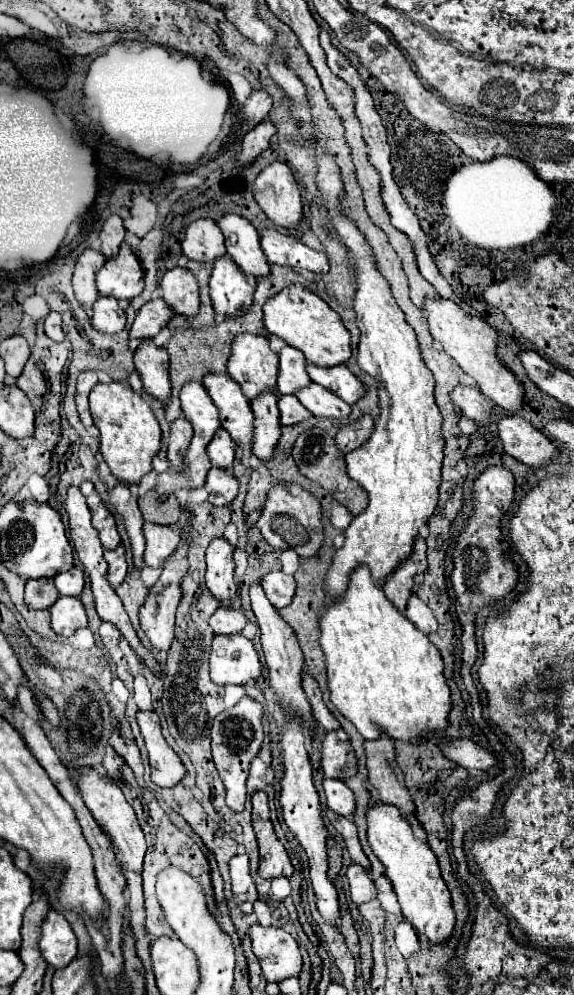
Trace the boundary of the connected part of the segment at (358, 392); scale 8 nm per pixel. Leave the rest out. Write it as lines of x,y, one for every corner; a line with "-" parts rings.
306,364
306,372
312,382
328,388
348,404
354,404
358,398
364,396
364,384
344,364
332,366
332,368

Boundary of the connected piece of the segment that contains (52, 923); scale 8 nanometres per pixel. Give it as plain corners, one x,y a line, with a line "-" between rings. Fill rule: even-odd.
50,910
46,920
42,922
38,946
44,962
52,968
64,968
74,960
76,936
66,918
56,910

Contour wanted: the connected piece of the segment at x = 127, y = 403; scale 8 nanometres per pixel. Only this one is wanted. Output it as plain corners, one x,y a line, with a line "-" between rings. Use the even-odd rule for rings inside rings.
112,380
92,388
90,412
100,430
100,452
110,472
126,484
138,484
140,478
152,470
150,462
160,450
160,426
146,398
140,392
134,392
128,384

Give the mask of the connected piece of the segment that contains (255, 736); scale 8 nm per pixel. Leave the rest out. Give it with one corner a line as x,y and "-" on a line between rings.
244,696
234,708
220,712
212,724
212,760
226,786
226,804
234,812
244,810
248,768
250,768
250,762
256,758
260,744
264,740
264,728
260,718
262,718
262,706
256,700

